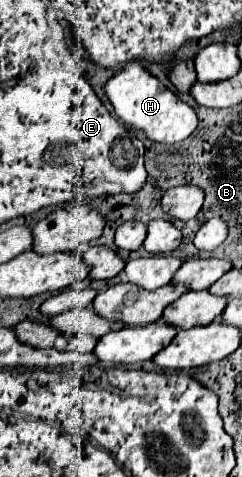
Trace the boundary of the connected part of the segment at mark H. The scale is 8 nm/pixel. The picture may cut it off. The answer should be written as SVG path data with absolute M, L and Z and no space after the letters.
M140 62L126 64L118 74L106 82L106 96L114 106L114 112L130 126L140 128L150 140L174 144L186 140L198 126L194 108L182 102L174 92L170 92L156 76L152 76Z

